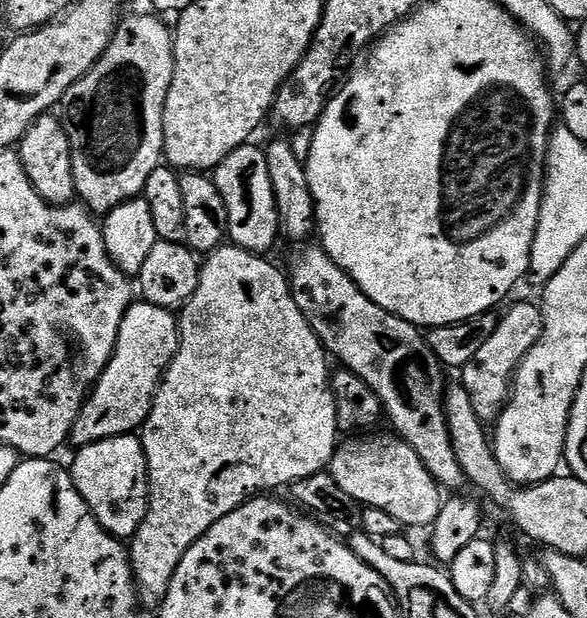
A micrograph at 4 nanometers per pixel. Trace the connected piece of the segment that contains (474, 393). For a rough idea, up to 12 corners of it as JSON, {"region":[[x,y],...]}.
{"region":[[514,304],[461,368],[481,421],[497,421],[536,346],[541,307]]}

